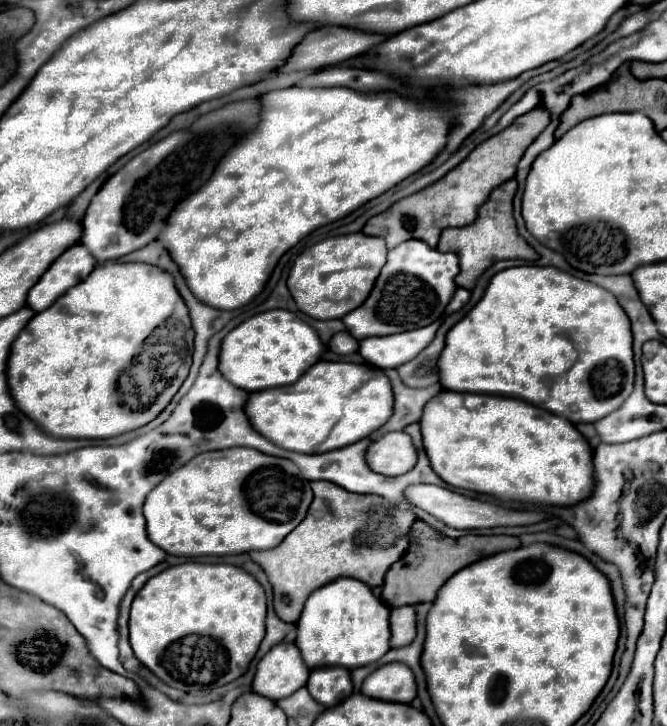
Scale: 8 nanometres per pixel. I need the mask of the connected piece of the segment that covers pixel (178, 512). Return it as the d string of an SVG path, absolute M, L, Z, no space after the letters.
M231 447L207 451L193 457L187 465L169 473L145 499L143 513L147 519L149 539L177 557L201 555L237 555L277 547L307 515L313 501L309 481L299 473L297 465L283 457L271 457L249 447Z

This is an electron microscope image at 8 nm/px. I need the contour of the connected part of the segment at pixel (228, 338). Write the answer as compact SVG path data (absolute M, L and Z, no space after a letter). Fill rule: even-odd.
M271 309L249 317L225 335L219 351L219 371L239 389L249 393L263 391L293 385L311 365L321 359L323 351L325 347L313 327L287 309Z

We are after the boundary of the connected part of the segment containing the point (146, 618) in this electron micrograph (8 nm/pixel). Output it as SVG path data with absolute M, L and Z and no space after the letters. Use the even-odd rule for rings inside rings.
M179 563L151 577L135 595L129 619L129 639L135 657L167 685L191 691L195 687L221 687L241 677L265 637L267 599L261 583L241 567L227 563Z

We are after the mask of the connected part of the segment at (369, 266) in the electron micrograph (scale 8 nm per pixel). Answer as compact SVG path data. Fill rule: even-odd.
M363 233L327 237L307 247L295 259L287 277L289 293L295 299L299 311L313 319L343 317L367 299L385 263L385 257L387 257L387 247L385 241L379 237L367 237Z

